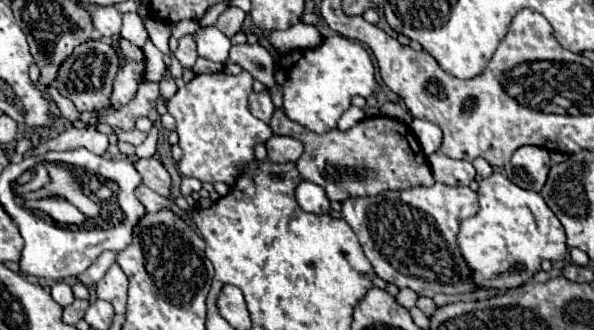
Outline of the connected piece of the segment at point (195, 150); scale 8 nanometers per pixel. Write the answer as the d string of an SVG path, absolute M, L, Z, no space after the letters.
M243 70L237 76L225 72L199 74L169 98L167 112L177 120L179 146L183 150L183 158L177 164L183 176L193 176L209 184L225 182L233 186L247 170L255 158L255 144L271 138L271 128L249 112L247 98L251 92L253 76Z

